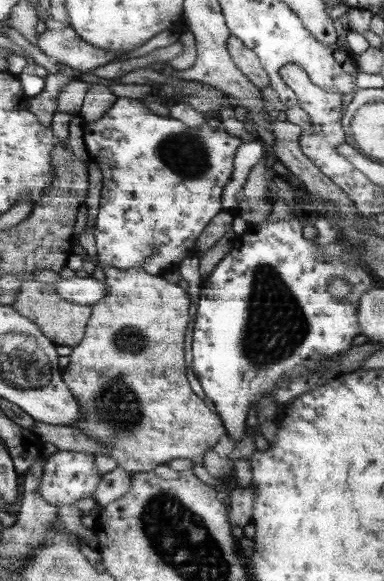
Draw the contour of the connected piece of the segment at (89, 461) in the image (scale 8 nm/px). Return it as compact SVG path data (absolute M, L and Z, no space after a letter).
M49 450L45 462L45 474L39 484L39 490L45 502L53 506L75 506L81 498L95 498L95 492L101 488L101 474L95 464L95 456L87 456L83 452L65 452L65 450Z

